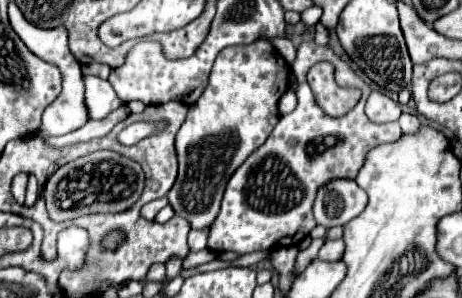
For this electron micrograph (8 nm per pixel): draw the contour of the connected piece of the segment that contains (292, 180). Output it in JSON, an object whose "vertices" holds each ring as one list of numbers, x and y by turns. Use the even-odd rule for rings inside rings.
{"vertices":[[304,41,298,47,292,69,300,83,296,89,298,107,292,113,280,117,270,137,230,177,220,213,208,237,208,249,216,253,252,253,300,245,300,241,308,237,316,225,312,215,316,189,334,177,354,179,372,147,392,143,402,135,398,123,376,125,364,115,364,103,370,95,370,87,350,69,350,65,334,55,332,49,316,45,314,41],[322,61,334,65,334,77,338,85,352,85,362,91,358,105,344,117,328,117,324,111,320,111,312,97,306,75,310,67]]}

